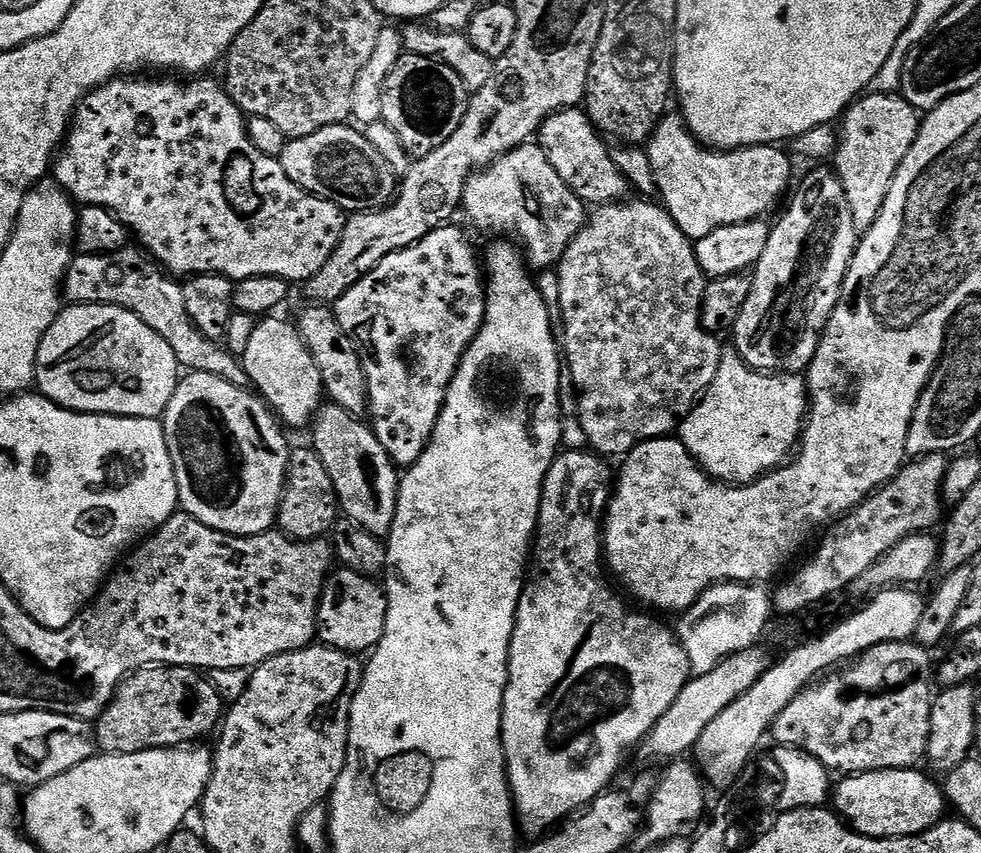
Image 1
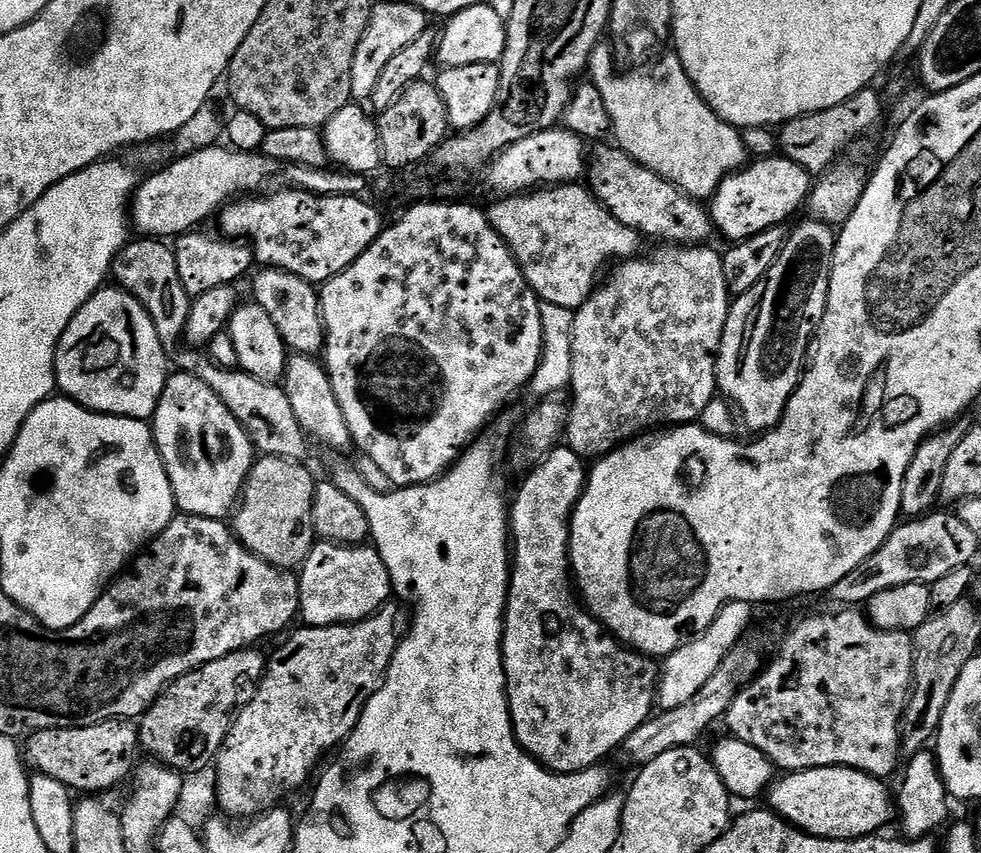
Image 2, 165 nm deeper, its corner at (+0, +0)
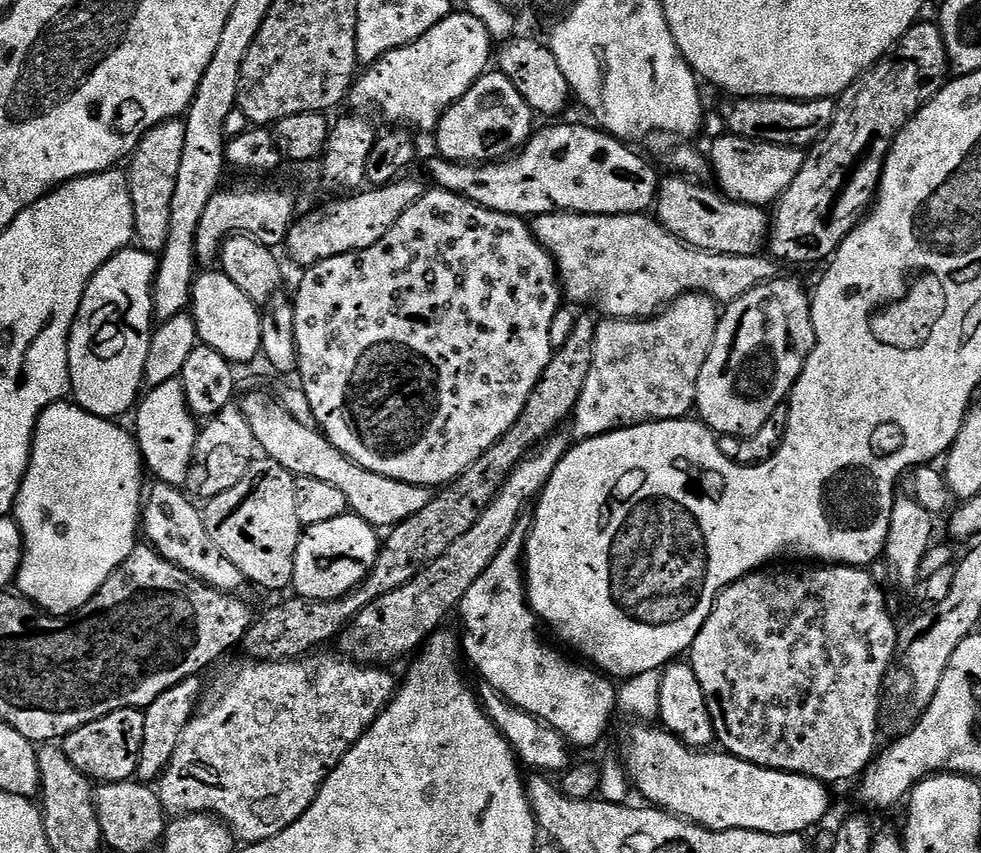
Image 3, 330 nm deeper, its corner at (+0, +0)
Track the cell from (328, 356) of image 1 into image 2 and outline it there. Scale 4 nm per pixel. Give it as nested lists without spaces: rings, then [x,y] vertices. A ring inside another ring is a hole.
[[[261,267],[259,271],[260,273],[256,277],[254,277],[255,275],[251,277],[251,280],[253,279],[251,299],[258,306],[262,306],[262,310],[266,310],[266,314],[270,314],[270,322],[274,322],[274,326],[278,326],[278,334],[282,334],[285,345],[293,353],[319,357],[324,351],[324,316],[320,312],[320,294],[317,285],[306,282],[289,272],[284,272],[280,268]]]

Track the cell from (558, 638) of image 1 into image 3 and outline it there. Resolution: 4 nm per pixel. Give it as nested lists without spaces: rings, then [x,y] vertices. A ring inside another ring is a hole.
[[[522,518],[518,526],[514,526],[514,534],[510,534],[502,550],[498,550],[494,562],[490,562],[490,566],[482,570],[478,582],[474,582],[470,590],[466,590],[458,609],[460,624],[464,627],[462,652],[466,660],[468,656],[469,662],[476,667],[477,674],[481,676],[479,679],[494,690],[498,690],[498,694],[502,694],[511,704],[518,706],[518,710],[537,716],[539,720],[549,724],[555,732],[561,732],[569,745],[576,747],[577,744],[580,748],[588,748],[603,738],[604,731],[612,720],[612,711],[617,711],[618,688],[605,673],[587,663],[575,664],[574,661],[567,660],[559,652],[561,651],[559,647],[551,648],[540,637],[541,625],[528,604],[526,581],[522,571],[524,546],[528,542],[529,531],[529,521]]]

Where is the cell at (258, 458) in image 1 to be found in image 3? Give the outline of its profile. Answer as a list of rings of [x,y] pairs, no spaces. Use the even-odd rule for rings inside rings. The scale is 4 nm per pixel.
[[[179,379],[162,382],[162,386],[147,389],[135,409],[135,416],[136,445],[140,448],[147,471],[151,475],[153,472],[159,483],[173,486],[187,485],[188,471],[195,458],[198,420],[188,408],[184,387],[181,386]]]

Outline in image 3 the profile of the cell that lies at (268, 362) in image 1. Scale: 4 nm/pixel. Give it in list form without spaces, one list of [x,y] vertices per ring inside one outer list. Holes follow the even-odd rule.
[[[204,270],[197,275],[192,286],[190,315],[196,320],[196,335],[199,343],[210,346],[222,354],[231,364],[248,363],[261,355],[262,326],[261,309],[226,274],[219,270]]]

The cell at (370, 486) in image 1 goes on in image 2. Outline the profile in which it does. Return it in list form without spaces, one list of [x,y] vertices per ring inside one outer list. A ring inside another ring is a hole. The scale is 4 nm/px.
[[[289,355],[284,364],[282,377],[284,393],[290,398],[290,406],[294,406],[294,418],[304,428],[305,433],[313,441],[325,444],[328,450],[345,450],[353,447],[352,435],[346,426],[346,418],[342,418],[342,408],[334,398],[333,387],[330,386],[328,370],[314,356]]]

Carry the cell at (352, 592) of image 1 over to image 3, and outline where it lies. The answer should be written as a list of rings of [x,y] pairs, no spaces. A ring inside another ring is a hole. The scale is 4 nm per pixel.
[[[355,514],[303,529],[294,554],[292,588],[295,595],[302,600],[337,600],[354,590],[370,574],[381,543],[377,529]]]

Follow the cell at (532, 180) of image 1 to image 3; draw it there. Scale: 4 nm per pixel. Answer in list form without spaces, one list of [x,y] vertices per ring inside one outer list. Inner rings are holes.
[[[551,212],[535,217],[530,227],[536,241],[551,254],[556,264],[563,295],[567,299],[569,296],[573,305],[593,304],[597,313],[604,312],[600,314],[614,320],[646,320],[663,312],[688,292],[703,292],[717,302],[731,302],[754,285],[775,280],[778,275],[777,265],[767,255],[727,256],[691,248],[676,236],[671,236],[659,220],[648,214],[626,214],[617,218],[602,214]]]

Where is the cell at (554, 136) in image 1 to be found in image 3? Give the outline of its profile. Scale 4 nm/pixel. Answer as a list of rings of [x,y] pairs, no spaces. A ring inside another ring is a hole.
[[[668,174],[667,177],[665,175],[660,181],[660,189],[656,191],[655,219],[659,220],[661,226],[671,236],[676,236],[683,244],[689,244],[691,248],[714,254],[726,254],[727,256],[761,255],[768,243],[769,213],[759,204],[743,204],[737,200],[730,200],[715,187],[712,187],[713,189],[703,188],[700,184],[703,183],[687,176]]]

